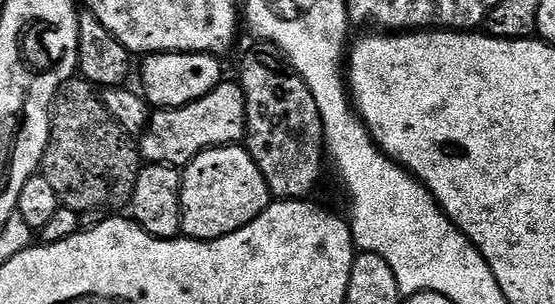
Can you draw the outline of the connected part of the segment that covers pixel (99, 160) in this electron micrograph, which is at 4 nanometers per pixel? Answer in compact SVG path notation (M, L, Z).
M81 77L63 83L54 97L50 117L50 140L40 168L40 174L48 177L52 189L56 189L59 204L77 212L125 208L136 189L136 177L142 172L143 166L139 144L110 116L108 109L102 104L99 88Z

